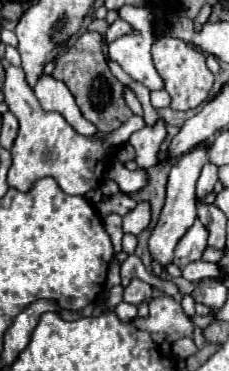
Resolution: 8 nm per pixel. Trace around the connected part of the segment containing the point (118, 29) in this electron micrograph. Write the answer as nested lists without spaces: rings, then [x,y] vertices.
[[[117,18],[111,26],[109,26],[109,30],[107,30],[107,42],[113,42],[113,40],[117,40],[119,36],[125,36],[125,34],[131,34],[133,32],[133,28],[125,22],[125,20],[121,20],[121,18]]]

